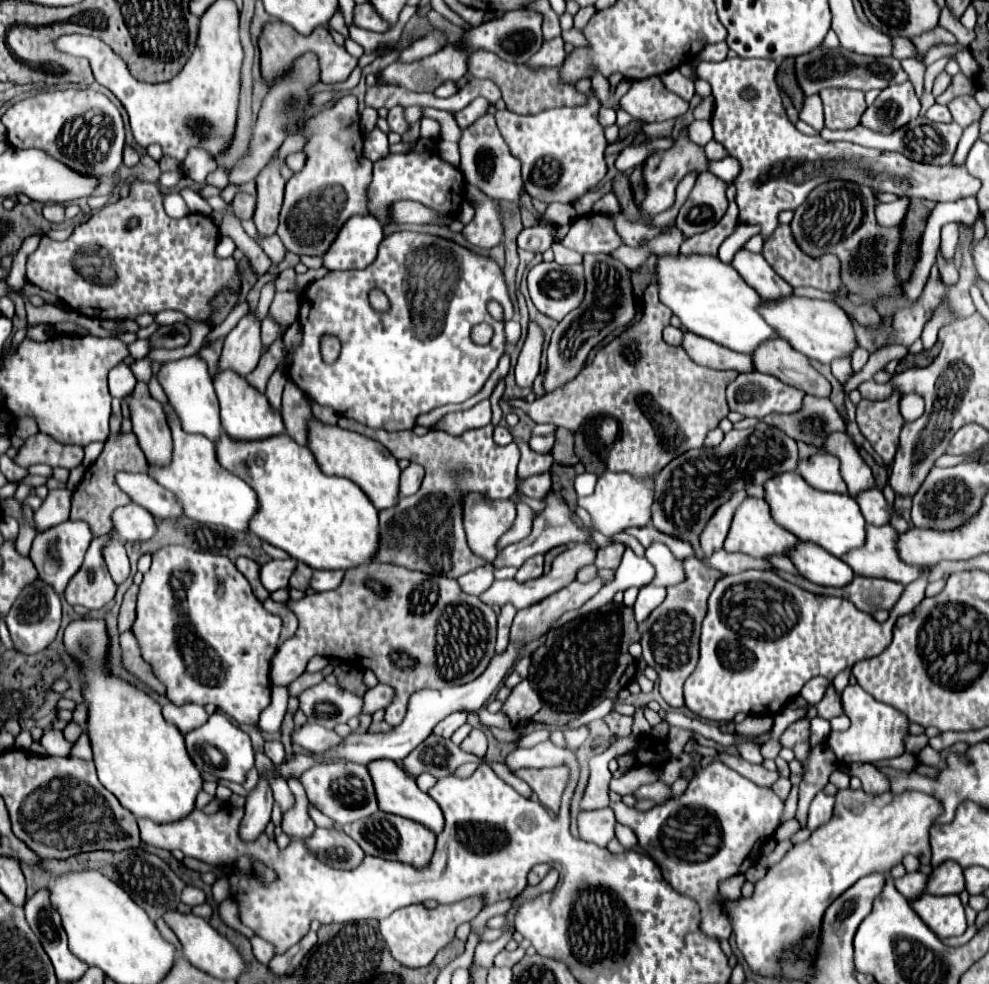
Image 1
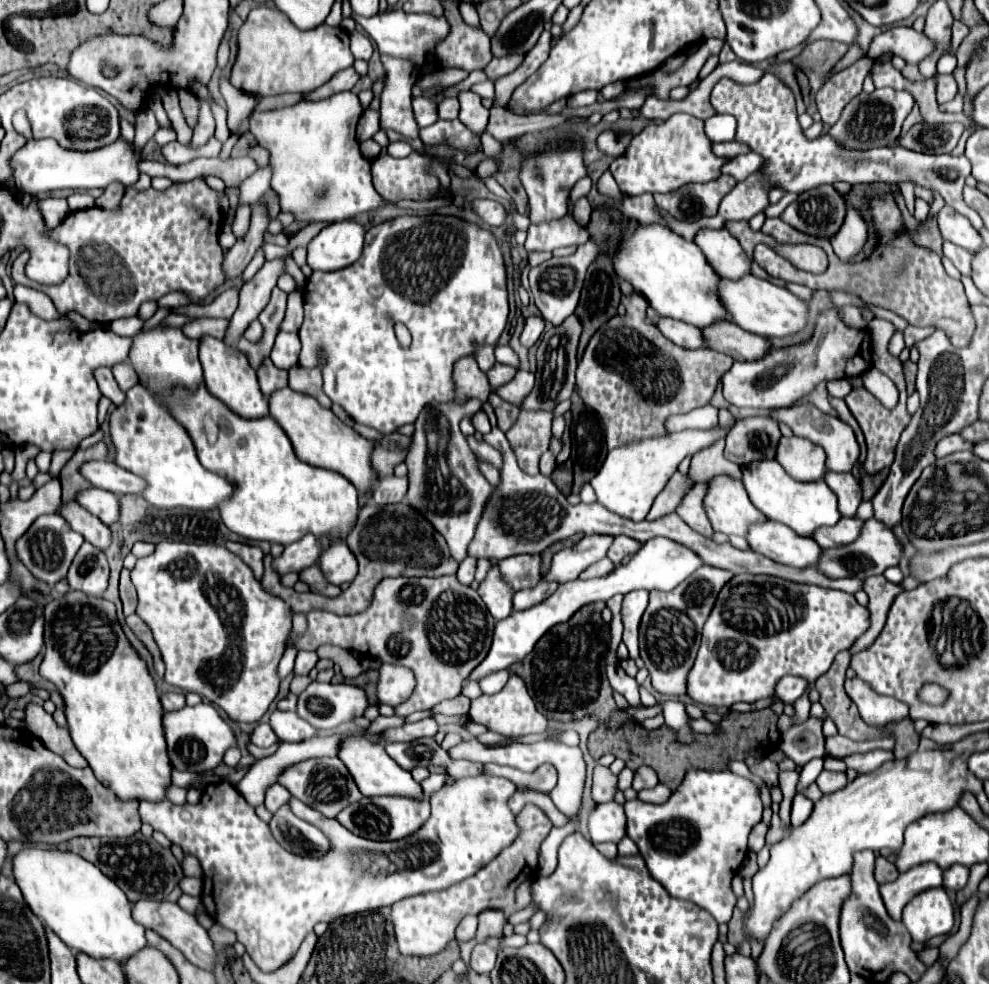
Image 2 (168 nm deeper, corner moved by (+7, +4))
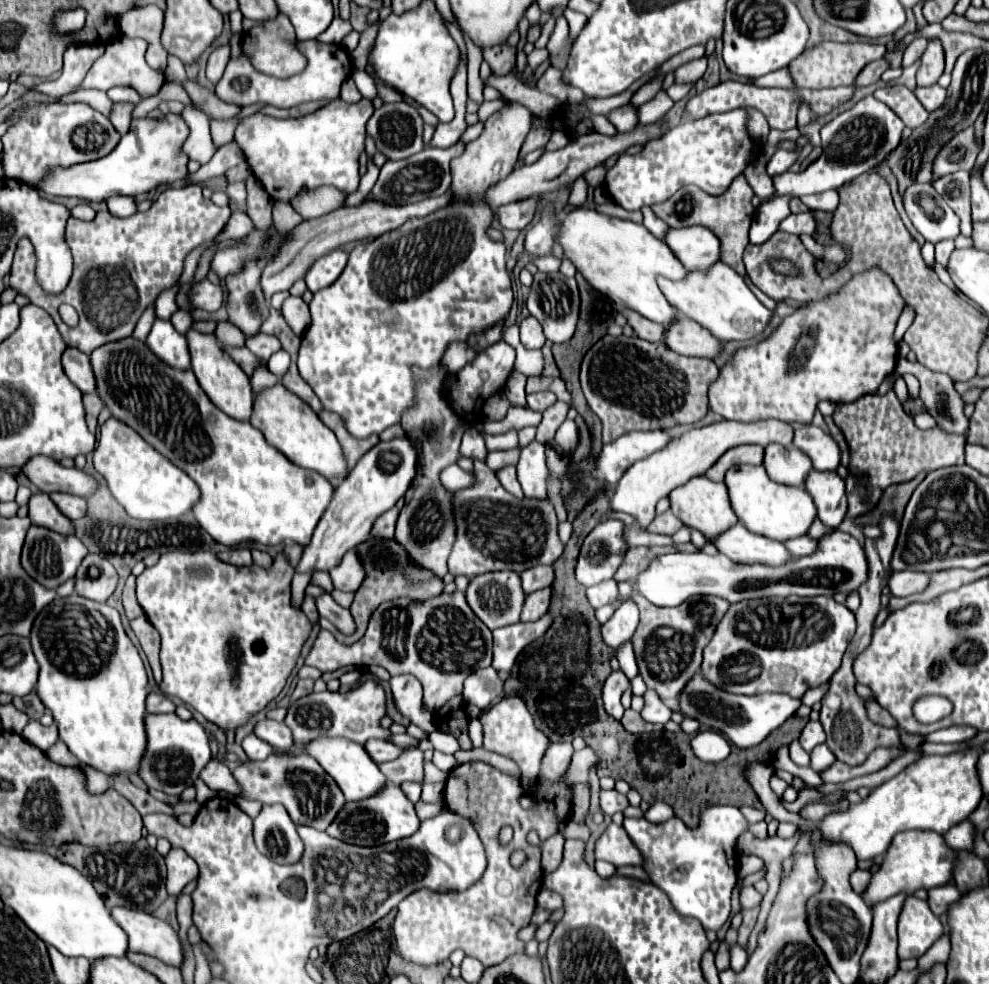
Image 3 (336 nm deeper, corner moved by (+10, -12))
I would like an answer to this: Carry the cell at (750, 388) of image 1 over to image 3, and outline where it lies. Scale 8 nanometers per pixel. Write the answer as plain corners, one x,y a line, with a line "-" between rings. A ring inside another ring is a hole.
874,266
866,272
854,274
838,292
828,294
824,300
808,302
794,314
786,316
762,342
738,348
730,360
720,366
718,378
708,386
710,410
728,420
740,422
776,418
784,422
808,424
820,400
848,404
866,394
876,394
882,380
890,376
896,366
898,344
894,342
894,328
902,308
904,300
886,272
880,272
880,268

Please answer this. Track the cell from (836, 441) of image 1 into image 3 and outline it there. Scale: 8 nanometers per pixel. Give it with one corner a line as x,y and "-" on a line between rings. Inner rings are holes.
806,424
794,432
794,446
802,450
816,470
836,470
840,464
840,448
830,434

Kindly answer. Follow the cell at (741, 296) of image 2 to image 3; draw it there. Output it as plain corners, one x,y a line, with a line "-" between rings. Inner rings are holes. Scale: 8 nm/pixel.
714,262
704,272
686,272
682,280
668,280
664,276
658,276
656,282
660,292
672,304
674,310
698,322
718,340
750,340
768,326
768,320
772,316
772,312
764,308
760,300
750,292
750,288
744,284
744,278
738,276
724,262

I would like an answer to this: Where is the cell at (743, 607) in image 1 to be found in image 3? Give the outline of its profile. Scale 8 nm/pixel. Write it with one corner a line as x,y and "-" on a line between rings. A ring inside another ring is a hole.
814,596
814,598
760,598
748,600
730,606
724,620
718,624
714,638
704,648
702,672
716,686
726,688
736,694
762,694
762,692
782,692
792,698
802,698
808,688
820,686
832,678
836,668
840,668
842,654
852,640
856,630
854,614
838,604
832,596

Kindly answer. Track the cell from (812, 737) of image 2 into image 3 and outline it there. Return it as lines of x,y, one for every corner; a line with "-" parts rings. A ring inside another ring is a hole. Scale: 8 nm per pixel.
808,722
806,728
802,730
802,736
800,736
800,744
806,752
810,752
816,744
822,744
826,742
826,734
824,734
824,728
820,722

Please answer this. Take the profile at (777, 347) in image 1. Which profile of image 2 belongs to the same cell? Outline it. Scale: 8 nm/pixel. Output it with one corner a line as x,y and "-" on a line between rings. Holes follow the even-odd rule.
735,322
715,324
713,328
705,328
703,334
713,350
723,352
733,360
761,360
773,350
773,344
767,338
745,332

